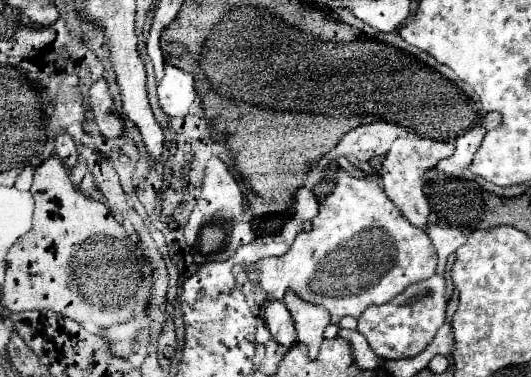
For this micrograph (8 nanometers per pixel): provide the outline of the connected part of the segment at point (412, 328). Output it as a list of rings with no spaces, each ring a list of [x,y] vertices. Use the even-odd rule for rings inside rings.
[[[435,274],[423,282],[411,284],[405,292],[395,296],[391,302],[371,306],[359,318],[359,332],[367,338],[369,346],[383,360],[399,360],[417,356],[437,334],[445,322],[445,278]]]

